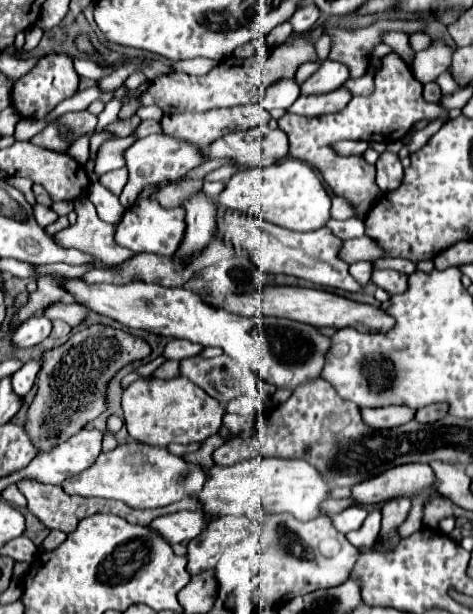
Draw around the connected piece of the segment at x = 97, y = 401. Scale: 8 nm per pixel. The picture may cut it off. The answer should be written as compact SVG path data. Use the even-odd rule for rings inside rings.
M101 323L87 325L87 327L71 333L71 337L65 343L61 343L57 347L51 347L51 349L45 349L41 353L41 371L37 373L37 381L35 381L37 395L33 397L31 405L27 405L25 419L23 419L23 429L29 435L31 443L35 445L37 455L47 453L55 445L67 441L77 431L81 431L87 423L91 423L103 411L107 411L107 385L109 385L109 381L125 365L129 365L137 359L145 359L149 355L151 355L151 347L141 337L135 337L131 333L125 333L121 329L101 325Z

